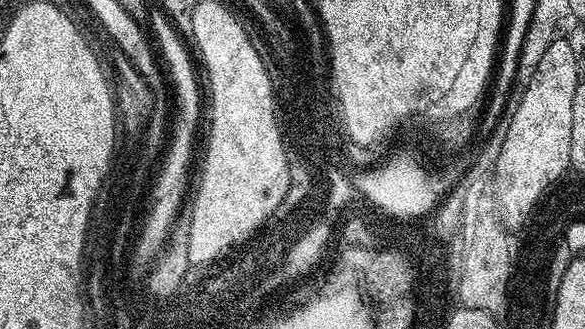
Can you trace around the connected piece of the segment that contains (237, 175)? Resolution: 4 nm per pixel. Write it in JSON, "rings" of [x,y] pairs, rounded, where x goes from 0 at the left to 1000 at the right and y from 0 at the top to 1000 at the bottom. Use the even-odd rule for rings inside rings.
{"rings":[[[337,143],[337,164],[352,201],[352,228],[359,237],[359,426],[352,435],[352,486],[345,495],[345,535],[337,535],[338,584],[330,584],[332,714],[325,714],[325,775],[333,793],[368,787],[378,763],[388,763],[407,726],[415,726],[434,702],[434,690],[448,669],[448,653],[482,605],[482,581],[489,581],[489,495],[482,495],[482,447],[475,435],[475,398],[468,398],[468,347],[462,316],[462,264],[455,264],[455,225],[448,219],[448,191],[441,191],[441,167],[434,167],[434,143]]]}

